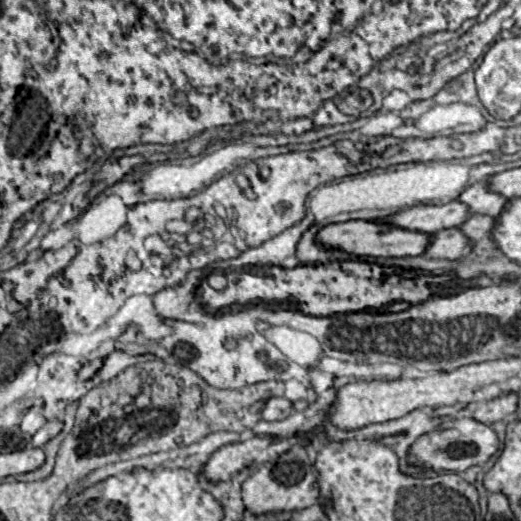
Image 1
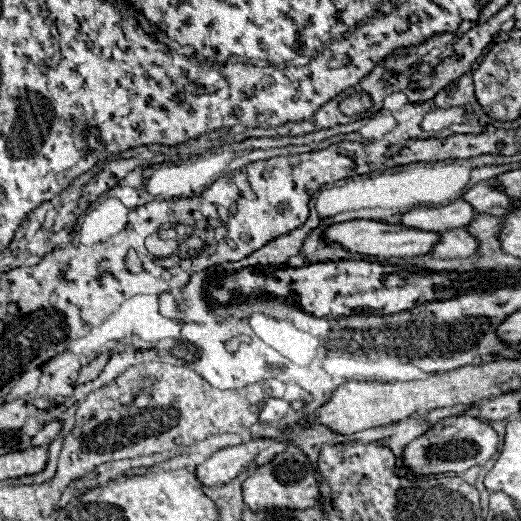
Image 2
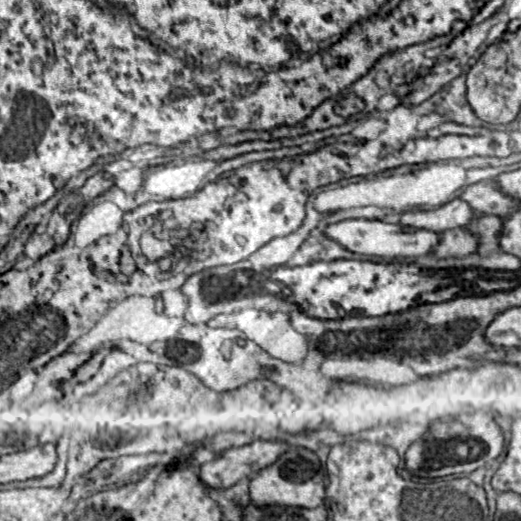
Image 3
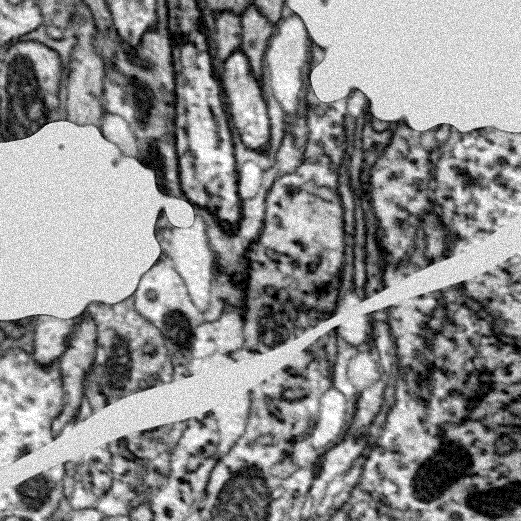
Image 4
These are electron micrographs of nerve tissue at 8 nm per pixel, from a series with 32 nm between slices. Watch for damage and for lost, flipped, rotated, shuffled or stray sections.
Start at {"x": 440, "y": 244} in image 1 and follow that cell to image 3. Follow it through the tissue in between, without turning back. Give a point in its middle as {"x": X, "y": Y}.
{"x": 452, "y": 243}

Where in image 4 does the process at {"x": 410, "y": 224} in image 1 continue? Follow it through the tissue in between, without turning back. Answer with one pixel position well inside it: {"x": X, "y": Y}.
{"x": 255, "y": 32}

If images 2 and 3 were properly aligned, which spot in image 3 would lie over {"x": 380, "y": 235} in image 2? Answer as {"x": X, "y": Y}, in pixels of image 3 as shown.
{"x": 373, "y": 235}

